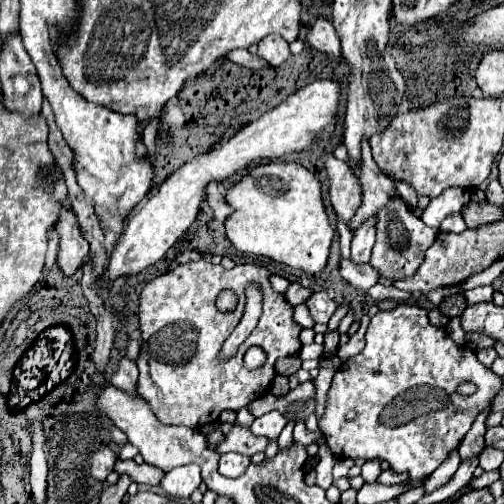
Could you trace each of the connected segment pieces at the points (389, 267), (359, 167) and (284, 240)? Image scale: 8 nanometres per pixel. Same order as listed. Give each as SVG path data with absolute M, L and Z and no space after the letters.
M402 199L392 201L392 205L388 205L388 209L384 209L384 213L376 215L376 219L378 219L378 223L376 223L378 231L376 231L376 245L372 249L370 265L374 269L378 269L382 277L388 277L392 281L412 277L416 273L416 269L420 267L420 263L424 261L424 253L434 243L438 231L426 227L422 223L422 219L416 217Z
M366 141L362 145L362 161L360 163L354 163L354 161L348 159L342 143L336 145L334 157L350 163L350 167L356 171L356 175L360 177L360 183L362 183L364 199L362 199L362 205L360 205L360 209L356 211L356 215L350 223L350 227L356 229L366 217L372 217L380 209L384 209L398 195L398 191L396 191L394 181L388 181L388 177L384 177L384 173L380 173L380 167L376 165L372 151L370 151L370 145Z
M262 163L226 191L226 201L234 209L226 237L238 251L264 255L308 273L324 271L334 229L322 201L320 179L312 171L298 163Z

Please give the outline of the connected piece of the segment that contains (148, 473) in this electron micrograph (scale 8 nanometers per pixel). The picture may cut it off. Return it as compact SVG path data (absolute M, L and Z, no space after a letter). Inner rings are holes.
M118 461L116 463L116 471L118 473L126 473L132 481L136 481L138 485L158 485L164 477L164 471L158 467L152 467L148 463L134 463L134 461Z

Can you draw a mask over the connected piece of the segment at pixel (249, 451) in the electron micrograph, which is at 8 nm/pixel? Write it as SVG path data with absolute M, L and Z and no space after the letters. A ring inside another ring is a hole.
M234 425L232 431L226 435L226 439L216 447L218 453L228 453L228 451L236 451L236 453L242 453L242 455L256 455L256 453L262 453L266 451L270 439L266 437L256 437L252 435L250 429L246 427L240 427L240 425Z

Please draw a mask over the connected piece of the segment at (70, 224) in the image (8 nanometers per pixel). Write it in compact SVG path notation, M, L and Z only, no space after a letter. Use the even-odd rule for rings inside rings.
M62 209L56 233L60 237L60 249L58 249L58 265L64 271L64 275L72 275L80 265L88 261L90 245L82 235L82 229L76 221L76 215L72 209Z

